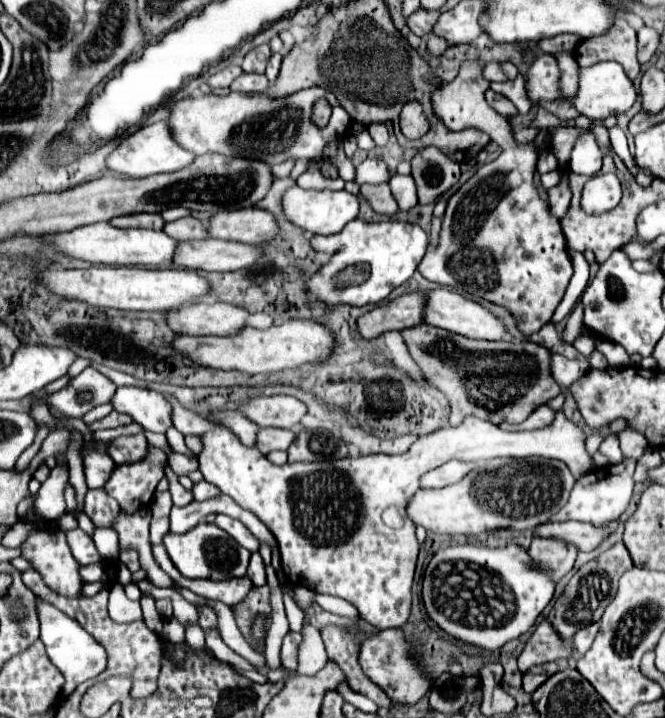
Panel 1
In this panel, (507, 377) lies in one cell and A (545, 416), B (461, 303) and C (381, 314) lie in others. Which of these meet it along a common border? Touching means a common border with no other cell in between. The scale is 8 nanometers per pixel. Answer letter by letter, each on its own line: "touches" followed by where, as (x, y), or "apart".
A: touches (525, 419)
B: touches (462, 335)
C: touches (412, 326)

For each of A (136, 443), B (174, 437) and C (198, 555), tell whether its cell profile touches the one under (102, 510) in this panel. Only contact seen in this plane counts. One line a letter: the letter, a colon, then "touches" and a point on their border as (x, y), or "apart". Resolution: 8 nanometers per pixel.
A: apart
B: apart
C: apart

